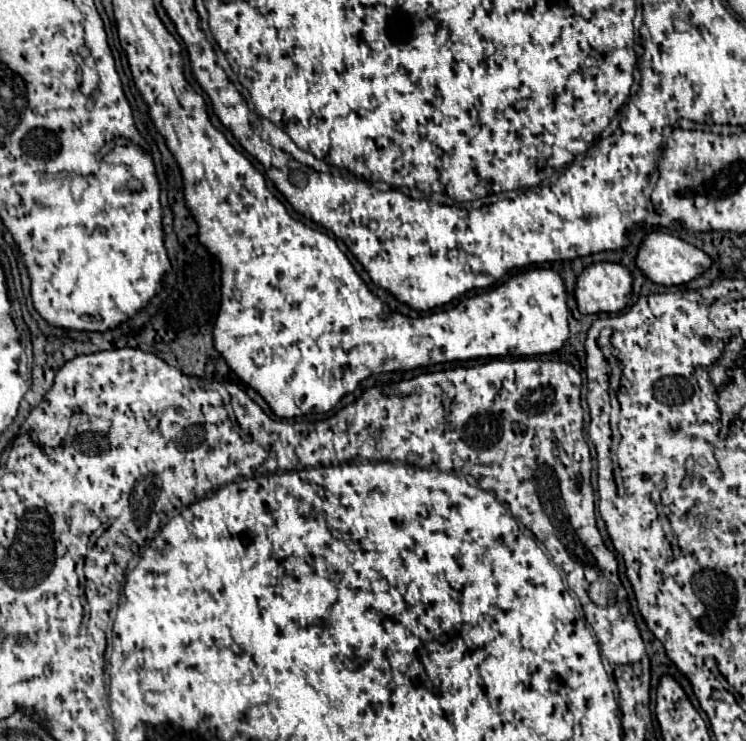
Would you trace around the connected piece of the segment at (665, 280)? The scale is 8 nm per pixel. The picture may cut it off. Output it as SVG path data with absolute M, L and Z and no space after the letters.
M655 230L655 232L645 234L639 246L639 252L635 256L635 264L645 274L645 278L649 278L651 282L663 284L663 286L679 286L679 284L687 284L689 280L699 276L703 270L707 270L711 266L711 258L699 248L687 244L685 240L671 236L667 232Z

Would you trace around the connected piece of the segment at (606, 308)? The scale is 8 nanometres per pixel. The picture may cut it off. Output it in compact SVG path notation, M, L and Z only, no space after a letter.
M599 262L587 266L575 284L575 300L581 314L619 312L631 296L631 274L621 264Z

